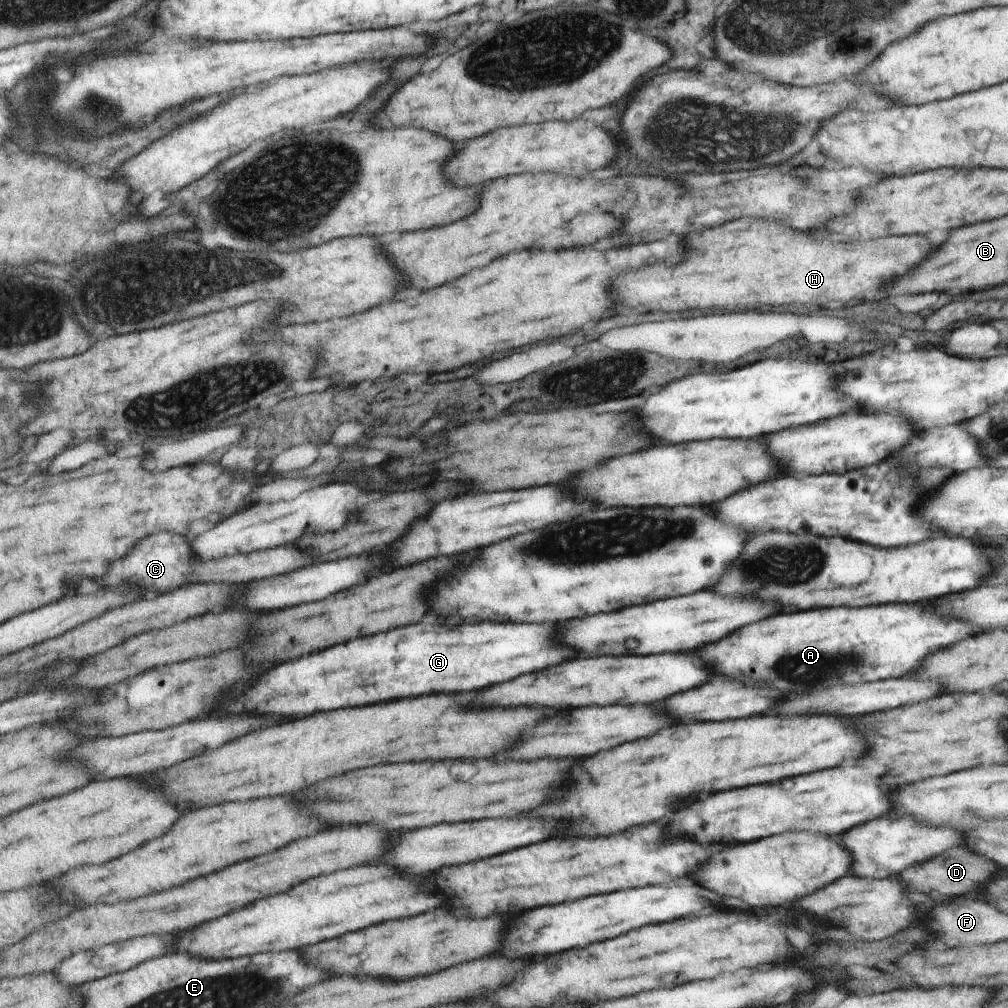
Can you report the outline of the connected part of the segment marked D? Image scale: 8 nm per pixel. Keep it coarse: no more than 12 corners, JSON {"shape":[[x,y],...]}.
{"shape":[[953,846],[897,872],[905,892],[961,896],[991,876],[989,860]]}

